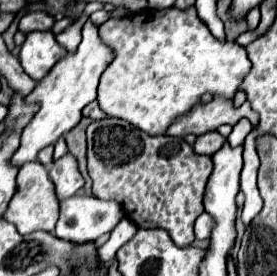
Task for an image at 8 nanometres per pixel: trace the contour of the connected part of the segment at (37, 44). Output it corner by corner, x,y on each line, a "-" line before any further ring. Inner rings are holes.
31,31
21,45
19,61
29,77
41,81
65,53
67,49
57,43
53,31

